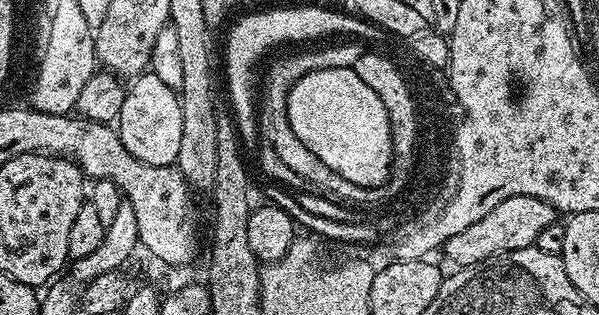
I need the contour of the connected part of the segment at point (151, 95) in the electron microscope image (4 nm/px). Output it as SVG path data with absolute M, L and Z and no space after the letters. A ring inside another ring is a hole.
M151 70L136 76L127 85L124 94L118 131L122 146L126 146L126 150L130 154L134 154L134 158L138 158L138 162L146 162L150 166L175 165L178 158L178 149L182 142L182 106L177 89L166 86L166 82L162 82L162 78L155 76Z

